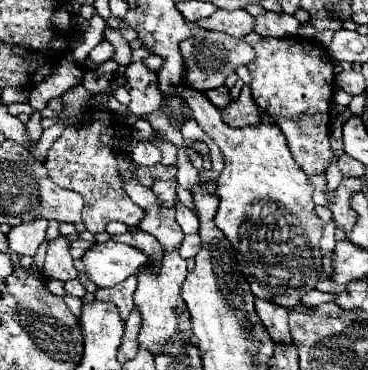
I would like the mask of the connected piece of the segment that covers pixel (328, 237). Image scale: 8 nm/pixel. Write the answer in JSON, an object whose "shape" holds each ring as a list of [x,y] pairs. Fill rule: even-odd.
{"shape":[[[330,222],[324,232],[322,232],[322,240],[320,240],[320,250],[322,250],[322,256],[326,256],[334,251],[334,246],[336,246],[336,238],[334,238],[334,228],[336,224]]]}

